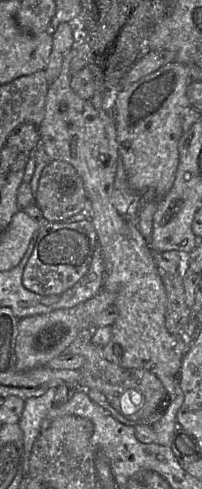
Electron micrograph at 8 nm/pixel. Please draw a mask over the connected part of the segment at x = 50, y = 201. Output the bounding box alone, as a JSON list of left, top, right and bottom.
[36,161,88,221]

